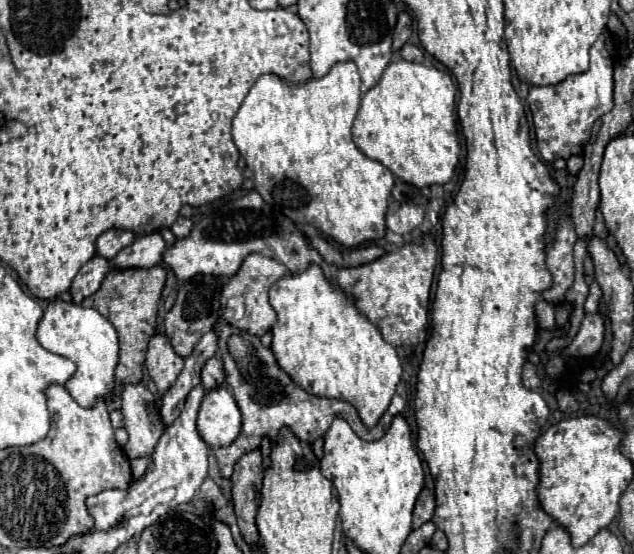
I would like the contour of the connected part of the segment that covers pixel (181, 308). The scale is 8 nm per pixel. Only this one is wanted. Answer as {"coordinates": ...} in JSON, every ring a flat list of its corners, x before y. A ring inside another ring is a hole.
{"coordinates":[[197,276,179,288,175,304,165,316,165,332,171,338,171,346,179,356,187,358,193,352,199,338,215,326,221,310,219,304,221,288,223,288,221,278,213,278,213,276]]}

